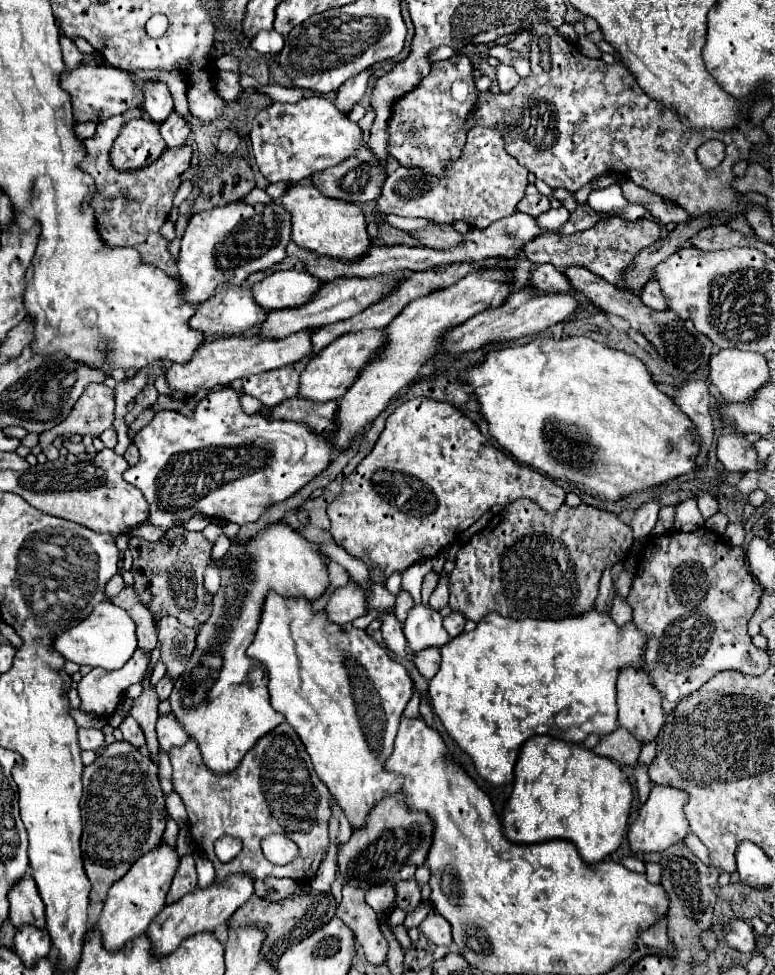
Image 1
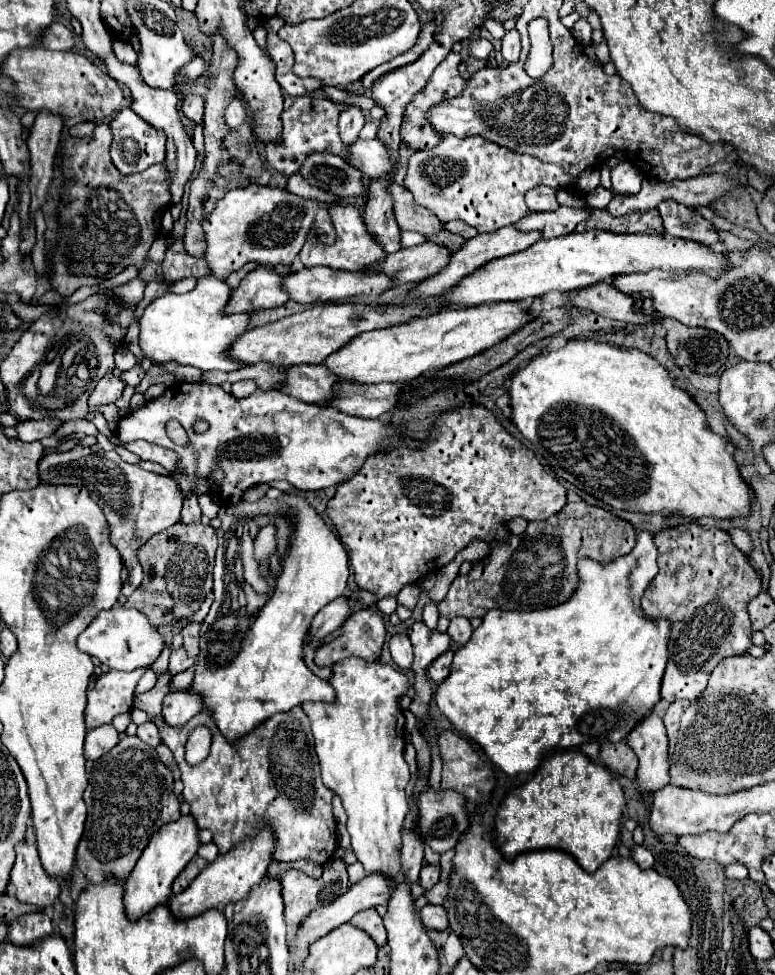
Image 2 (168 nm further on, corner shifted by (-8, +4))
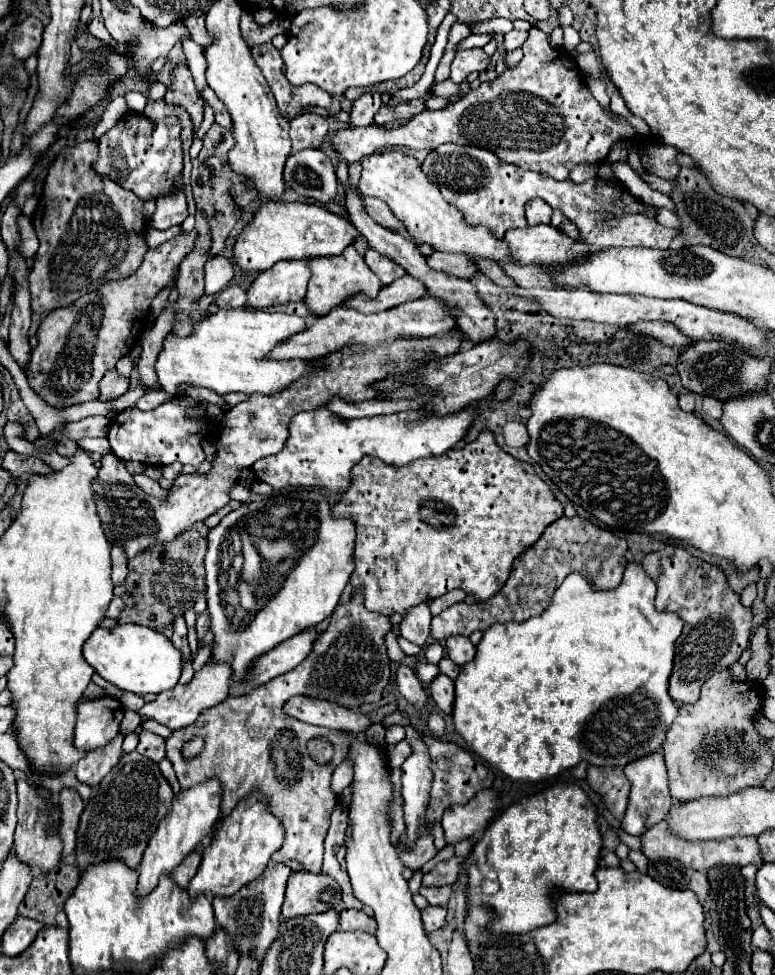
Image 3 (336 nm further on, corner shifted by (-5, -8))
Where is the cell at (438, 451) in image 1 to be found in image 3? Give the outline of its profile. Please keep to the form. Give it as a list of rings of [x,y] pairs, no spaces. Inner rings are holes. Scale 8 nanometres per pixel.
[[[483,429],[479,433],[479,437],[471,443],[467,443],[463,449],[455,449],[453,453],[445,453],[441,457],[429,457],[429,459],[419,459],[413,463],[411,471],[391,471],[391,467],[383,465],[379,459],[373,457],[365,457],[361,459],[361,463],[357,467],[353,467],[353,479],[351,479],[351,487],[349,491],[339,499],[339,503],[333,507],[331,511],[333,517],[347,517],[353,519],[355,527],[357,527],[357,539],[355,539],[355,551],[353,551],[353,561],[355,561],[355,571],[349,579],[353,591],[361,591],[363,593],[363,601],[365,601],[365,609],[367,611],[375,611],[381,615],[391,615],[391,613],[399,613],[403,615],[409,607],[431,601],[451,589],[463,589],[465,593],[475,593],[477,601],[485,601],[491,595],[495,595],[497,591],[501,591],[501,587],[505,585],[513,559],[517,555],[521,555],[527,547],[531,547],[541,533],[545,531],[547,525],[551,525],[553,521],[557,521],[559,517],[563,517],[563,505],[555,499],[555,495],[551,493],[549,485],[535,473],[533,465],[523,463],[519,459],[515,459],[513,455],[505,453],[497,441],[495,435],[489,429]]]

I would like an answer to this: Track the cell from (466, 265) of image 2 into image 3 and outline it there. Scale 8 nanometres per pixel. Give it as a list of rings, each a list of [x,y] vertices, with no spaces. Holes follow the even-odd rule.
[[[551,225],[509,229],[503,237],[509,245],[511,259],[521,265],[529,263],[569,263],[591,253],[591,247],[565,237]]]

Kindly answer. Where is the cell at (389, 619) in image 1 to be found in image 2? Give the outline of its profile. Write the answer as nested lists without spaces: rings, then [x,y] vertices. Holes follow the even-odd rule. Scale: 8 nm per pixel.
[[[394,635],[390,639],[390,651],[392,651],[392,659],[394,663],[402,669],[408,671],[412,665],[412,643],[408,639],[408,635]]]

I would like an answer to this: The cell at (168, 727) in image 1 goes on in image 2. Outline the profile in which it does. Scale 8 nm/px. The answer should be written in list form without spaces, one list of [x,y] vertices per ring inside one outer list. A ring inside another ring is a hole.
[[[180,689],[180,691],[170,691],[164,697],[164,707],[162,715],[168,725],[178,727],[188,723],[196,713],[202,711],[202,701],[200,693],[194,693],[190,689]]]

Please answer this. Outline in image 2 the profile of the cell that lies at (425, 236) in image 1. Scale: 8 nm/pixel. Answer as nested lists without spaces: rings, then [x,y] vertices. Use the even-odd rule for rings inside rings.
[[[392,183],[390,197],[394,201],[394,205],[392,205],[394,217],[402,231],[416,231],[416,233],[430,237],[444,229],[444,225],[436,219],[436,215],[432,211],[416,205],[412,193],[404,185]]]

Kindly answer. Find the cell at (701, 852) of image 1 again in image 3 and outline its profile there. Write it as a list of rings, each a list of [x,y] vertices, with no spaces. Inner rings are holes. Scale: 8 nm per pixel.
[[[621,828],[617,831],[617,834],[622,843],[626,844],[632,850],[641,850],[641,837],[627,834]]]

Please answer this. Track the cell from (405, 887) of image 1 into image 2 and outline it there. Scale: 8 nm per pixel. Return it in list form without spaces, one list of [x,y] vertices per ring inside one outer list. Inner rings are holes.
[[[426,865],[426,867],[422,867],[420,883],[422,883],[424,889],[434,887],[438,883],[438,879],[440,879],[440,865],[436,865],[436,867],[434,865]]]

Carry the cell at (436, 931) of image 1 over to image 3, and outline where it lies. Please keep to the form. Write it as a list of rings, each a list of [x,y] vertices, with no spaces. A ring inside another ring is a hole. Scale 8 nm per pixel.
[[[429,905],[425,911],[421,911],[421,915],[423,915],[425,933],[433,933],[433,931],[437,931],[437,929],[443,927],[447,909],[445,909],[445,907],[431,907],[431,905]]]

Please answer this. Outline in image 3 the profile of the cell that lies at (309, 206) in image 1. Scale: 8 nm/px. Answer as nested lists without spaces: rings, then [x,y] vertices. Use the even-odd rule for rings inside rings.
[[[349,245],[341,255],[331,257],[331,259],[311,259],[309,269],[311,269],[311,279],[309,279],[305,301],[307,301],[307,307],[317,315],[325,315],[329,309],[337,307],[341,301],[345,301],[345,297],[351,297],[351,295],[361,293],[361,291],[373,297],[381,289],[381,281],[365,265],[365,261],[357,253],[355,245]]]

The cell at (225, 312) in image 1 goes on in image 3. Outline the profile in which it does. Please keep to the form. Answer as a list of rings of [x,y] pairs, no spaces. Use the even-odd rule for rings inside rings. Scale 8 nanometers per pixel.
[[[307,259],[275,263],[271,269],[261,271],[247,289],[247,305],[251,309],[265,309],[303,301],[309,277]]]

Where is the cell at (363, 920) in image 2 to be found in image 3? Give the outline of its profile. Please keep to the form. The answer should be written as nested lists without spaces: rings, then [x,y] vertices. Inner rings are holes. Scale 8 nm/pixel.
[[[343,909],[341,911],[341,931],[365,931],[369,935],[375,933],[377,923],[373,917],[367,917],[363,911],[357,909]]]

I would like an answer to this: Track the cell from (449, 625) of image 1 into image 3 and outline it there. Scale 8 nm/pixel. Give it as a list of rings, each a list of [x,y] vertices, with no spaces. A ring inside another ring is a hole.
[[[453,635],[445,641],[445,645],[449,651],[449,659],[453,659],[453,663],[457,665],[463,665],[475,657],[475,645],[469,641],[469,637]]]

